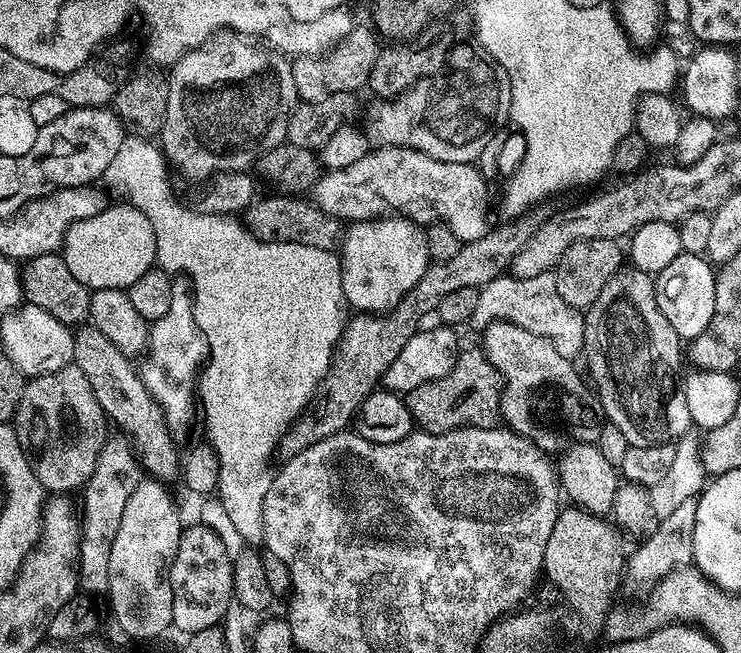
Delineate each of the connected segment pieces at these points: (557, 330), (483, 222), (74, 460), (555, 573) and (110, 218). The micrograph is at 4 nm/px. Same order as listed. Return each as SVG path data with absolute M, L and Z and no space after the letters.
M555 271L537 274L534 278L518 278L511 274L505 274L494 278L489 284L484 285L475 293L475 301L471 305L472 319L471 327L483 330L496 320L508 320L514 326L522 326L522 330L530 330L530 334L538 334L550 342L554 342L554 350L567 360L573 360L584 351L584 312L566 304L565 299L558 294L555 285Z
M376 146L351 166L325 171L311 187L310 196L317 208L341 222L399 214L421 226L448 224L467 242L482 238L490 227L488 188L489 181L475 163L442 162L413 148Z
M73 363L50 374L31 377L18 398L10 423L25 458L48 494L72 494L75 488L83 489L94 472L96 455L110 434L86 374Z
M575 506L561 507L558 518L554 522L554 530L550 530L550 542L546 542L543 575L551 585L559 586L565 592L571 592L572 602L580 608L589 619L600 620L601 612L614 606L612 595L620 588L620 575L626 572L626 551L620 545L621 533L615 523L605 517L596 516L584 508Z
M127 202L107 205L98 215L71 224L64 234L60 255L70 274L93 292L98 289L126 290L155 265L157 242L153 223Z

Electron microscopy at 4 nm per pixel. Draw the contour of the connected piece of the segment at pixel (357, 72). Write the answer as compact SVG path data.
M354 26L323 54L300 54L291 61L294 86L301 101L321 100L339 92L356 94L359 93L359 88L363 89L367 85L370 70L374 70L374 62L381 49L381 45L376 44L377 33L371 27L368 28Z

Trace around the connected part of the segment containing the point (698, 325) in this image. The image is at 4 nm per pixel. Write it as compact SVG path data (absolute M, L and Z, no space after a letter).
M686 251L680 252L674 262L655 273L658 310L662 310L662 318L674 326L674 334L678 334L681 341L691 342L710 326L710 318L714 318L716 274L717 269L703 255Z

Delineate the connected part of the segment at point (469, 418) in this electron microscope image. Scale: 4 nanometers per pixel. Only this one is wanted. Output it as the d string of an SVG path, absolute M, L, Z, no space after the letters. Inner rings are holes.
M465 347L454 362L454 370L434 382L426 382L407 393L408 409L413 425L421 432L437 436L456 428L494 428L501 423L500 371L484 355L483 347Z

